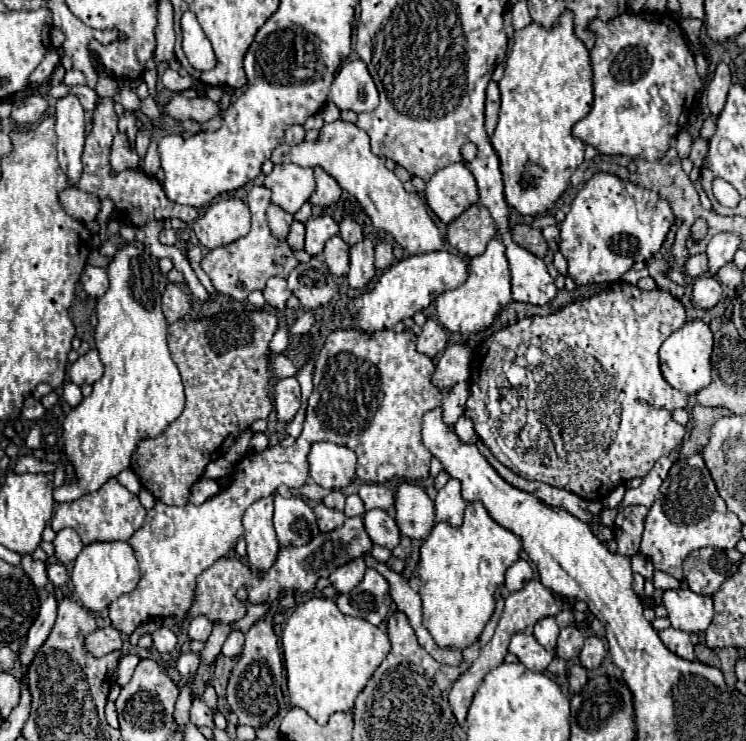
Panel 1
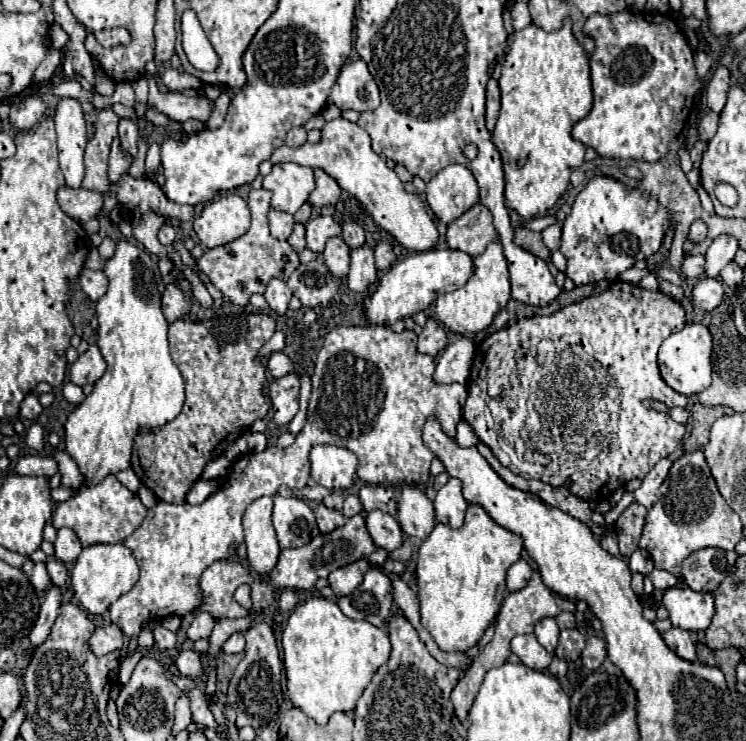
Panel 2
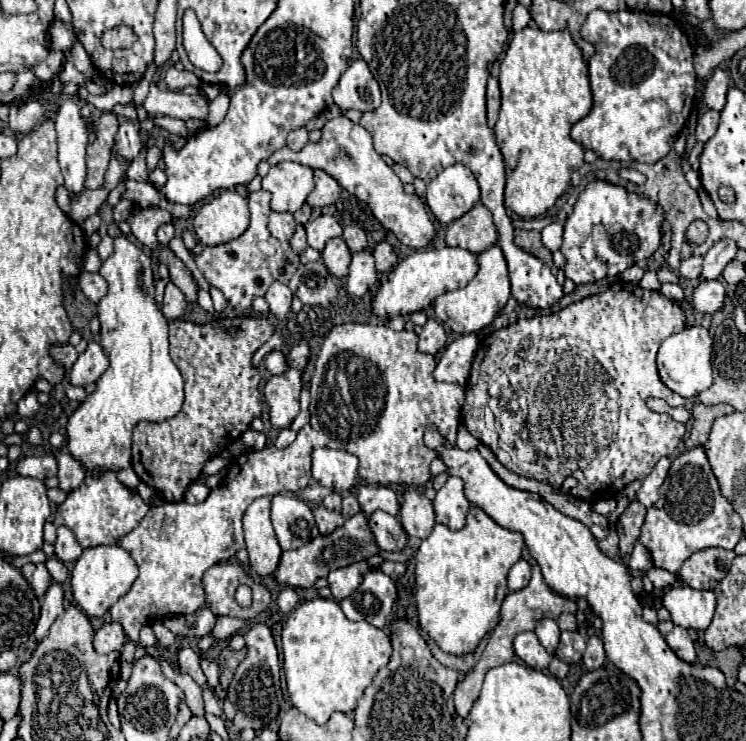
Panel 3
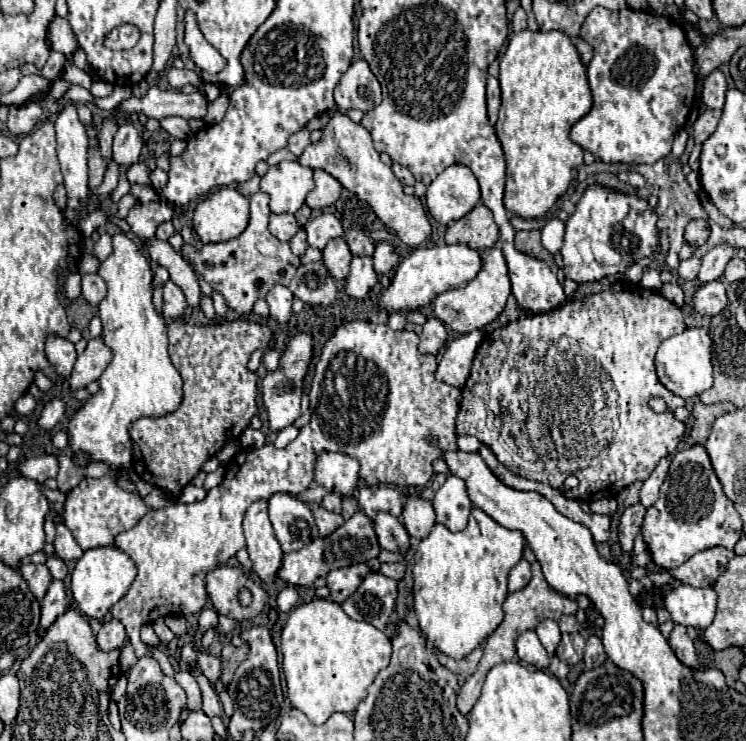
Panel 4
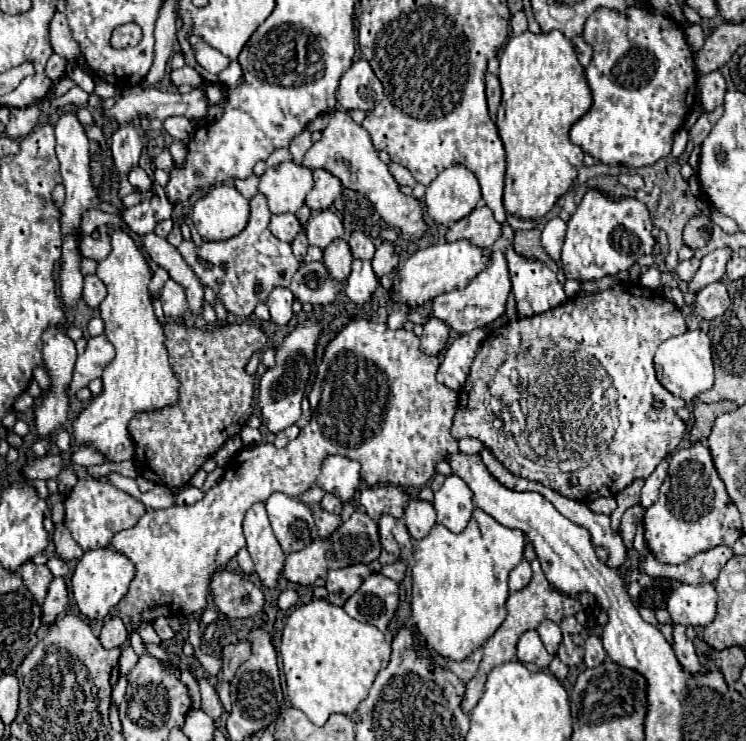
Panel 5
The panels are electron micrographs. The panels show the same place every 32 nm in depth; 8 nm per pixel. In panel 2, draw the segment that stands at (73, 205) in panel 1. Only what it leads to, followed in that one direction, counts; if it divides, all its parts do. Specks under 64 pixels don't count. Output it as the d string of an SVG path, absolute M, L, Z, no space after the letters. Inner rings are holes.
M68 186L58 188L56 198L60 208L76 222L86 224L90 218L98 216L104 204L104 192L90 192L90 190L72 190Z

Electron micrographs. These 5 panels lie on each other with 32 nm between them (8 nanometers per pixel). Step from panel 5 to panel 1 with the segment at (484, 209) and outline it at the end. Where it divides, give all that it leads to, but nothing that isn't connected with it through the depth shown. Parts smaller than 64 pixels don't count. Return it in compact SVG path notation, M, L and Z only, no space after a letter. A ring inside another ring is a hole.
M482 204L470 206L462 216L452 220L448 224L446 240L450 248L466 254L466 256L478 256L486 250L486 244L496 236L494 220Z

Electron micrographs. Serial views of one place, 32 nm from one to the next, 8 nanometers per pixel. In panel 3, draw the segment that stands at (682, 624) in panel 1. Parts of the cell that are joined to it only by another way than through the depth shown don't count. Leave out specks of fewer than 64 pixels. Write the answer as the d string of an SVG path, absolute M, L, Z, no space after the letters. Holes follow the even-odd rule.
M684 586L666 592L664 608L670 612L676 626L706 630L714 616L716 596L712 590L694 590Z

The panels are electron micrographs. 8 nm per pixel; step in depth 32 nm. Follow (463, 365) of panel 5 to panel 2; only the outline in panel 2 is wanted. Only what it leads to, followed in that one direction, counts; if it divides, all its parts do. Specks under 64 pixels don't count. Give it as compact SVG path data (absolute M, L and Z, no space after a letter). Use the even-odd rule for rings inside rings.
M462 338L462 340L450 344L436 364L434 382L438 382L438 384L452 384L452 382L466 384L468 376L470 376L472 356L474 356L472 340Z

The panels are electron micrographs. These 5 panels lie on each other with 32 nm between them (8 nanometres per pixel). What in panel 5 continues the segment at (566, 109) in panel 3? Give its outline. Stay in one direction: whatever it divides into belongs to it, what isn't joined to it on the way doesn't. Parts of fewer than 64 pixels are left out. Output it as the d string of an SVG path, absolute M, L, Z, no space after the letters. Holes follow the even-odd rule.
M558 30L548 34L524 32L512 36L500 56L500 84L502 84L502 104L496 114L496 126L506 148L506 182L504 182L504 208L524 220L544 218L556 200L568 192L578 170L582 168L584 152L580 146L572 144L568 132L572 124L582 118L592 106L592 92L588 88L584 68L578 62L572 42Z

